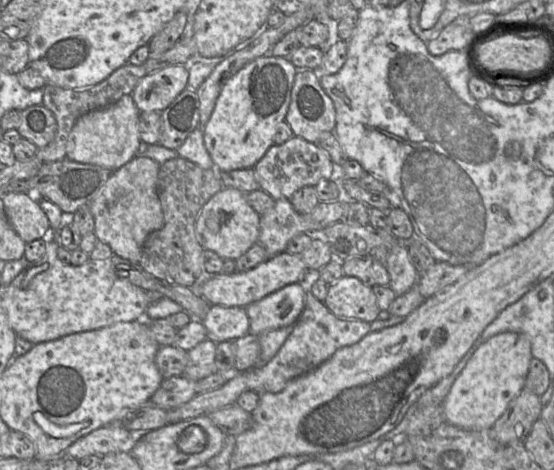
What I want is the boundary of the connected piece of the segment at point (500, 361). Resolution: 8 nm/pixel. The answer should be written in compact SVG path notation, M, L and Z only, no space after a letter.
M504 332L489 338L470 357L445 397L442 406L447 421L467 430L491 429L510 401L525 387L532 358L530 340L523 334Z

